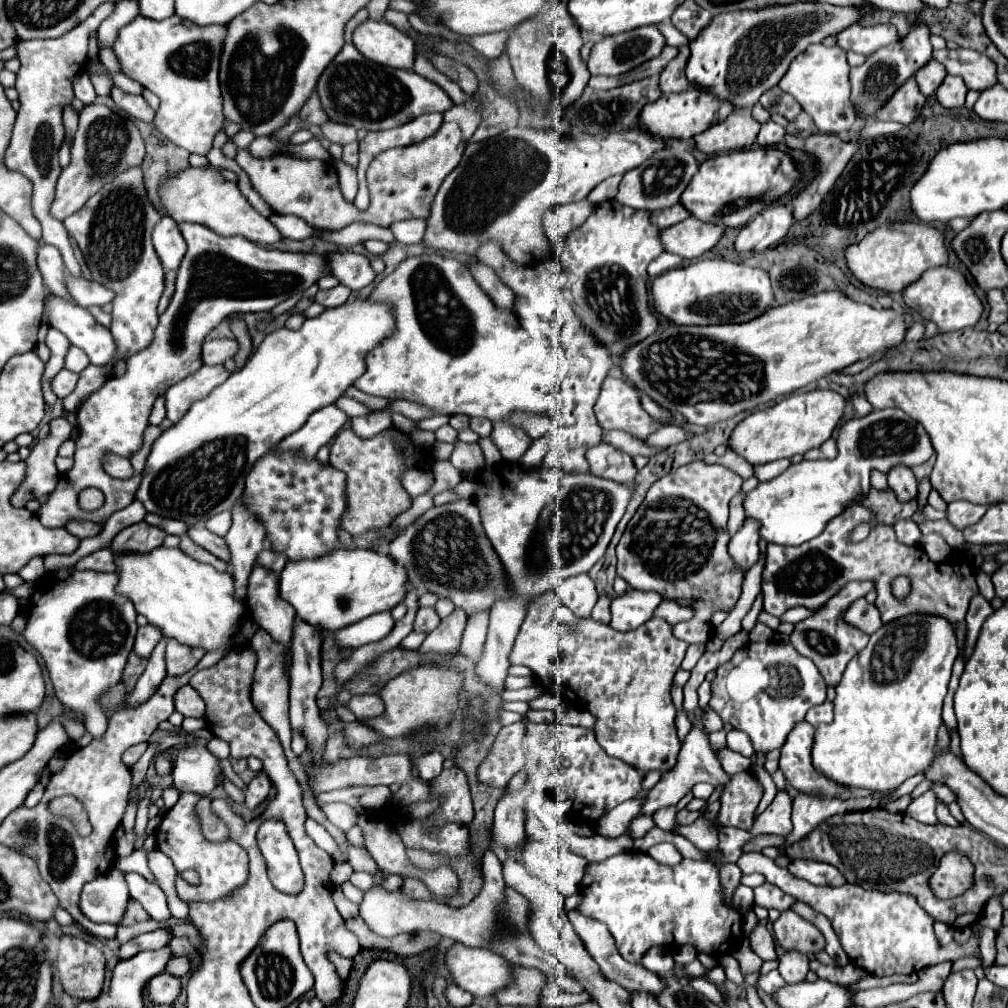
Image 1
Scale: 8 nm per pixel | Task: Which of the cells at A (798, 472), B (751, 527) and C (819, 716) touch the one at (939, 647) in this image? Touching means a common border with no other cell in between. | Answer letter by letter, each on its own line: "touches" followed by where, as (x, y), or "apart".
A: apart
B: apart
C: touches (832, 718)

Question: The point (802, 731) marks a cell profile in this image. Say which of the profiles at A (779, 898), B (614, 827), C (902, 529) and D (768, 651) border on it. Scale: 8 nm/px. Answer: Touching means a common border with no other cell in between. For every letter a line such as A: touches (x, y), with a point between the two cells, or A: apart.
A: apart
B: apart
C: apart
D: touches (790, 730)

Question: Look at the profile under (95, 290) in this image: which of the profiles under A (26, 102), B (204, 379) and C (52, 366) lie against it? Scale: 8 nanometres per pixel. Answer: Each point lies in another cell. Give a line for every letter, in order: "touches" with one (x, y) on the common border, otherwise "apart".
A: touches (73, 274)
B: apart
C: apart

